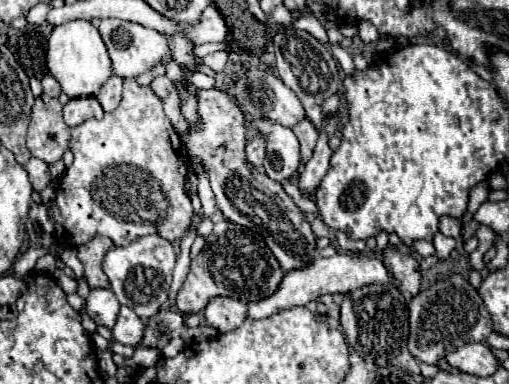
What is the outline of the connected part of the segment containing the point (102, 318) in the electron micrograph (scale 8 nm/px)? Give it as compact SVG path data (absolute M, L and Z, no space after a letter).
M95 288L89 292L89 296L85 300L85 308L87 308L87 314L97 324L105 324L107 328L113 328L113 324L117 320L117 312L119 312L119 302L111 290Z

